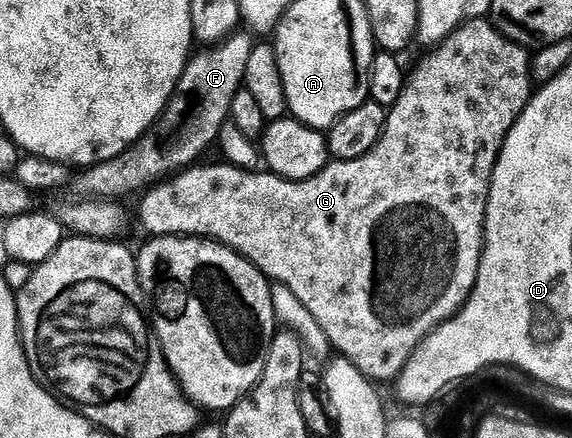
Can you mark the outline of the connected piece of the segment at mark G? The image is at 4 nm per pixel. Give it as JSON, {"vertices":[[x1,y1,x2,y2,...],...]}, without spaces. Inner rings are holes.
{"vertices":[[484,18,464,23,430,51,433,51,430,55,422,57,417,71,408,72,399,101,395,101,395,105,388,108,385,116,385,132,369,155,346,163,330,162,320,175,312,175,310,179,300,181,283,179,280,175,272,173,257,175,261,173,256,170,243,171,232,165,220,165,221,167,195,165,184,170,173,184,165,181,154,186,154,191,147,192,145,200,141,203,141,215,145,218,145,225,152,236,204,237,209,241,224,243,233,251,238,251,244,259,254,263,264,273,266,279,291,289,291,293,295,293,295,297,303,301,307,313,311,313,311,317,319,321,319,329,323,329,323,333,329,338,330,348,334,352,338,351,336,353,338,356,354,363,370,381,378,381,377,379,391,381,400,375,405,363,412,357,413,350,425,341,426,335,448,323,472,295,481,264,481,249,485,246,485,214,495,165,499,161,501,150,511,129,517,124,519,117,527,109,529,100,535,94,530,52,520,43,511,41,502,31,497,30,492,22]]}

